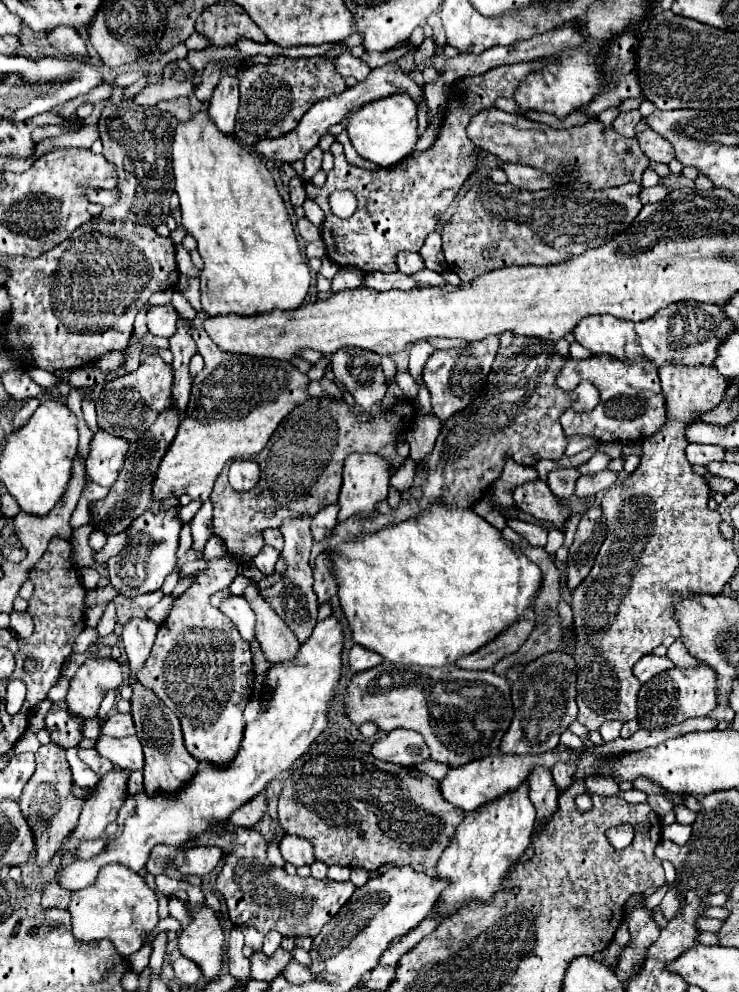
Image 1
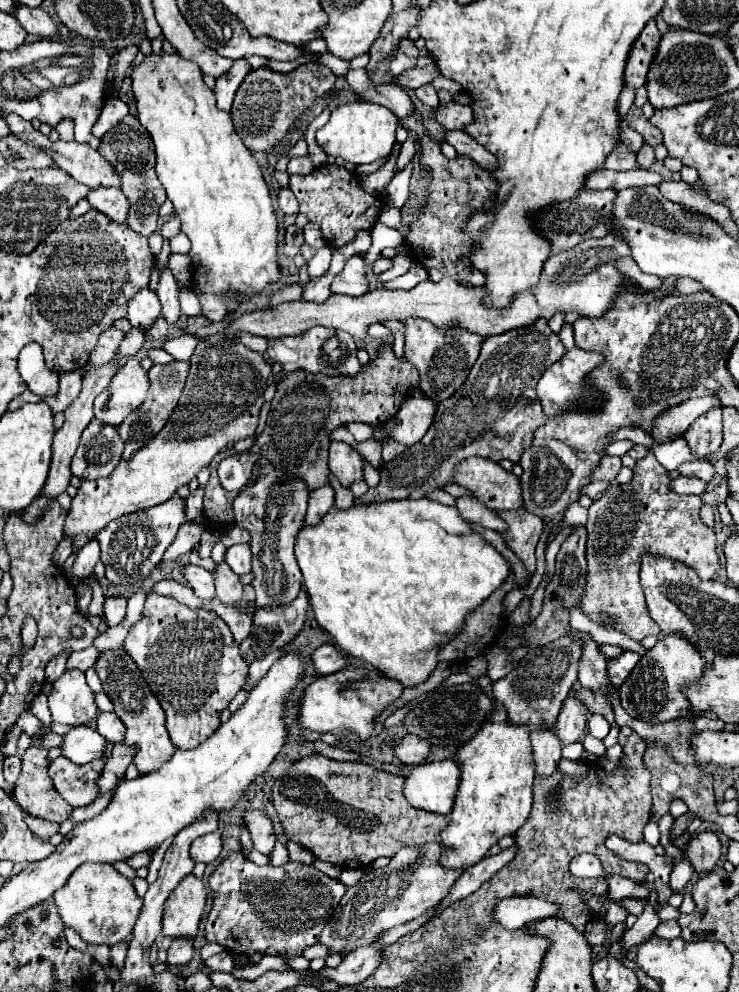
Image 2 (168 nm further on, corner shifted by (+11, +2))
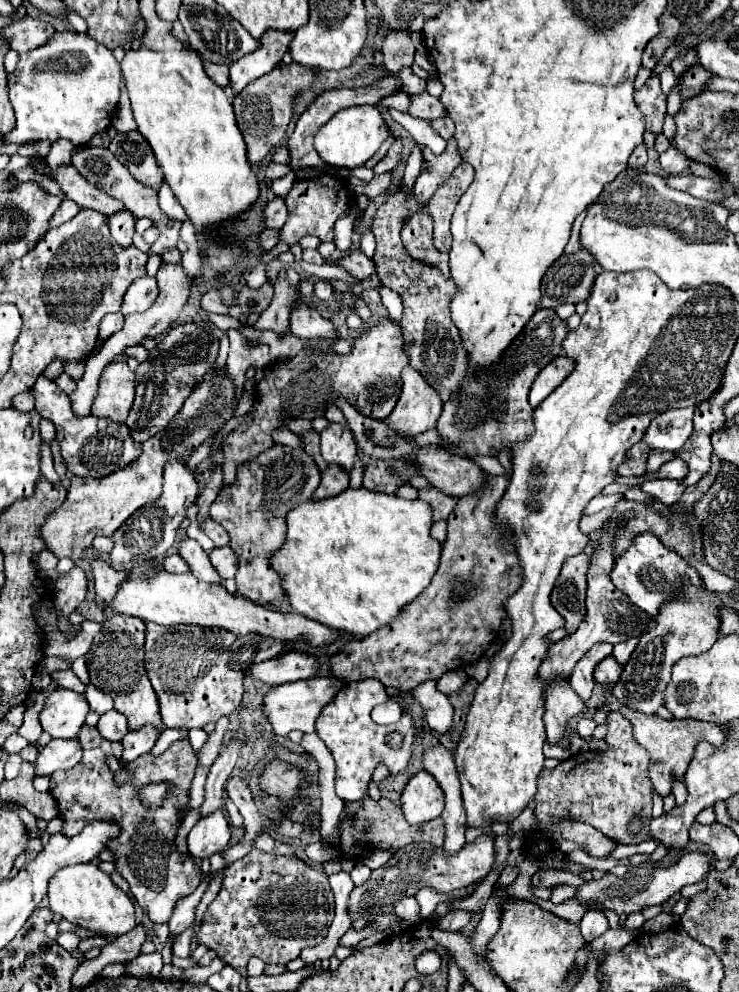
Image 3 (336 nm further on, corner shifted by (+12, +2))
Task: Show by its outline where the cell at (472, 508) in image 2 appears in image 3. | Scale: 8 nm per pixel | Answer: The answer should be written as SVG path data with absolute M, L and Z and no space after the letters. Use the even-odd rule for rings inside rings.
M436 488L420 490L420 498L426 500L434 508L434 522L446 520L452 514L452 510L456 508L456 502L458 502L456 496L448 496L448 494L444 494Z

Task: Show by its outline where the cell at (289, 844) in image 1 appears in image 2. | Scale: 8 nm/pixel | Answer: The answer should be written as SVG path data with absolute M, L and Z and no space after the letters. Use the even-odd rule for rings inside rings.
M243 810L243 820L247 824L247 830L251 834L253 848L259 850L261 854L269 854L275 846L275 834L273 834L273 824L271 818L263 810Z

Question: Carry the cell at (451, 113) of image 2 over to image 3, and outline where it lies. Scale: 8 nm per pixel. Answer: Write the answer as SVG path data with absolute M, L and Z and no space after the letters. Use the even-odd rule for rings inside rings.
M428 92L412 96L412 104L410 104L408 114L414 116L414 118L422 118L422 120L436 120L436 118L448 116L440 98L430 96Z

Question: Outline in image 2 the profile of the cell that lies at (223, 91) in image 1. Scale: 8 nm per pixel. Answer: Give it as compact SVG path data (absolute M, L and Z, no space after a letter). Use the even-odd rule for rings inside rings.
M235 60L231 70L217 80L215 96L217 96L217 106L221 110L231 110L233 96L249 72L251 72L251 66L247 64L247 60Z

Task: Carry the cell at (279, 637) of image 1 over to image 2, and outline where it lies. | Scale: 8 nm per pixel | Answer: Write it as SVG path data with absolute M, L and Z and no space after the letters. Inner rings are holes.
M225 562L215 564L213 578L215 578L215 590L217 590L215 594L223 604L233 604L233 602L241 600L243 584L239 582L239 576L233 574L233 570L229 570L229 566L225 566Z

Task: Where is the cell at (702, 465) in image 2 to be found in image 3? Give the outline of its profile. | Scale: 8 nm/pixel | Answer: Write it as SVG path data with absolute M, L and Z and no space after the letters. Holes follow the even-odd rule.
M674 456L670 462L662 464L662 468L654 474L646 474L644 478L646 480L652 480L652 478L676 478L676 480L682 480L684 474L688 474L688 466L684 466L684 460L680 460L680 456Z

